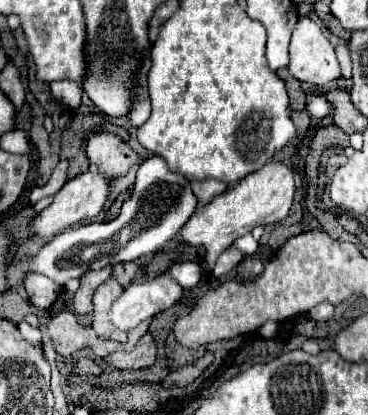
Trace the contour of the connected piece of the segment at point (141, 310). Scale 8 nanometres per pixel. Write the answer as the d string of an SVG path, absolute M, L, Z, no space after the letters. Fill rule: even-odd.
M168 276L144 284L130 284L112 306L112 324L120 330L134 328L142 320L168 310L182 296L182 286Z

